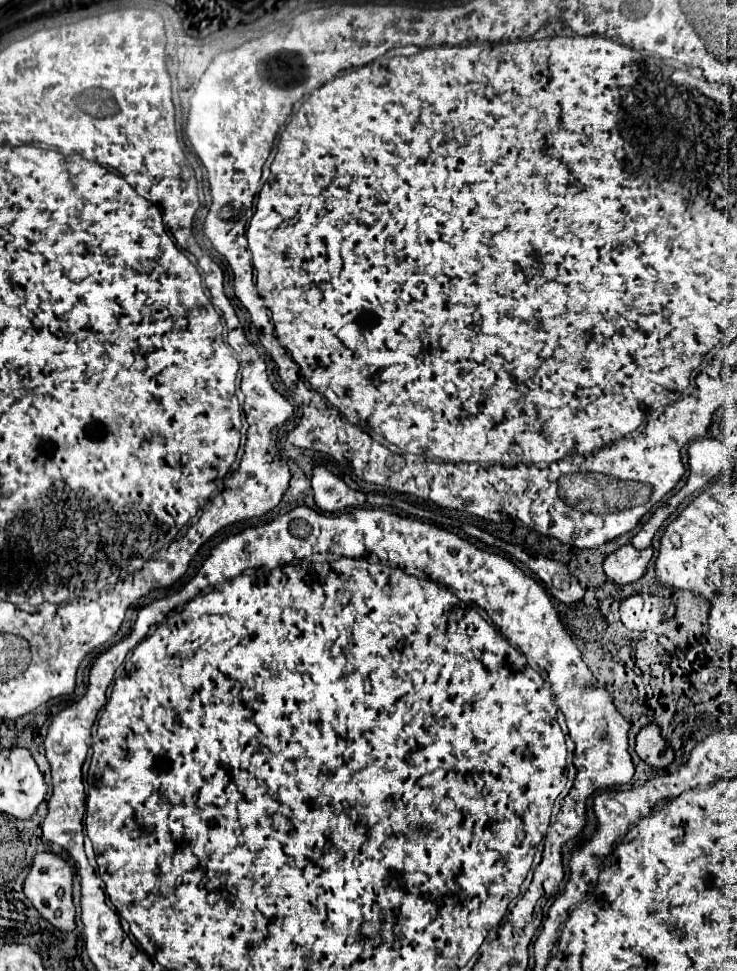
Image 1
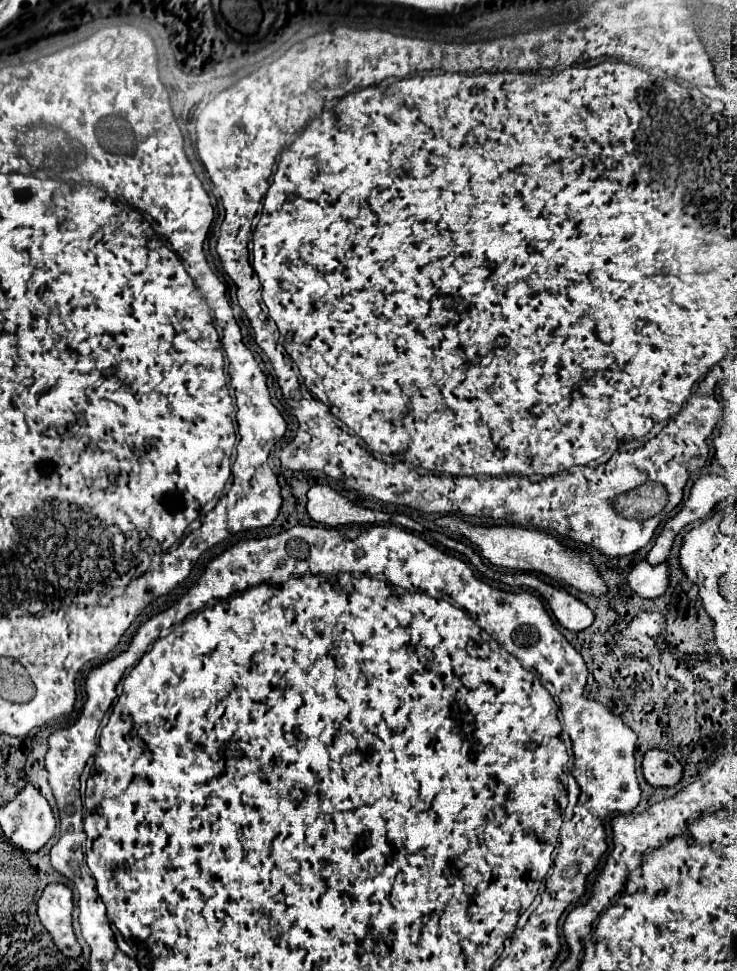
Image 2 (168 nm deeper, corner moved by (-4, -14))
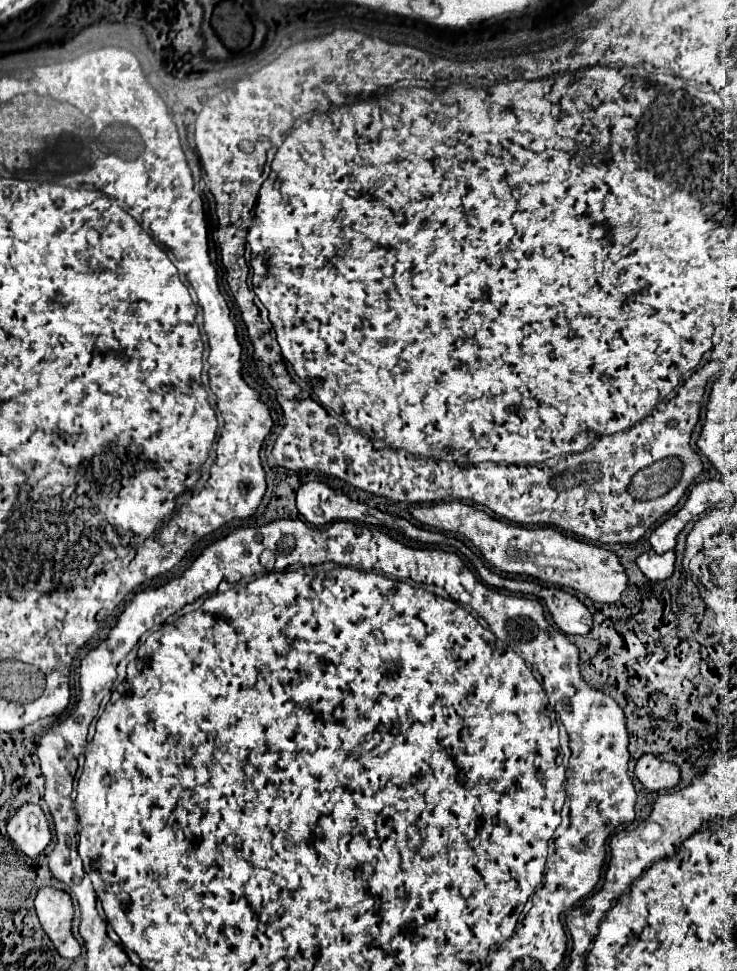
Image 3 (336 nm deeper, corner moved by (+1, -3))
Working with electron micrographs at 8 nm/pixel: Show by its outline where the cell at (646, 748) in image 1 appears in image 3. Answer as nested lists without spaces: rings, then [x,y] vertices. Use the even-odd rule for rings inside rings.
[[[645,754],[635,764],[637,780],[651,792],[669,790],[679,784],[679,768],[671,762],[663,762],[651,754]]]

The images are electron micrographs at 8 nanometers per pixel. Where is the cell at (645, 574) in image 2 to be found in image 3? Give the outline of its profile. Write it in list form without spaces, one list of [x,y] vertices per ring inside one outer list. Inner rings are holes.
[[[649,550],[637,558],[637,566],[643,570],[643,574],[649,580],[665,580],[673,574],[673,564],[675,564],[675,552],[665,552],[657,554],[655,550]]]

